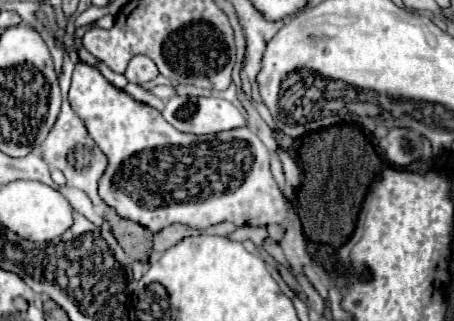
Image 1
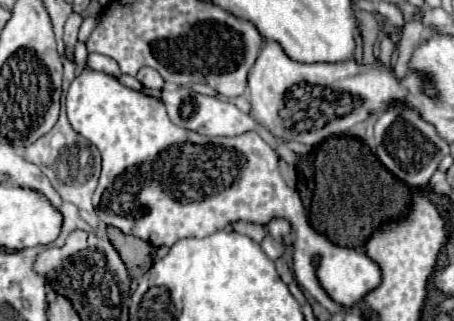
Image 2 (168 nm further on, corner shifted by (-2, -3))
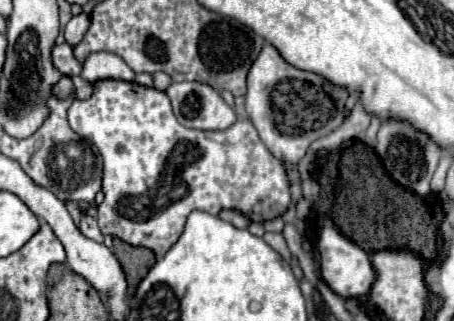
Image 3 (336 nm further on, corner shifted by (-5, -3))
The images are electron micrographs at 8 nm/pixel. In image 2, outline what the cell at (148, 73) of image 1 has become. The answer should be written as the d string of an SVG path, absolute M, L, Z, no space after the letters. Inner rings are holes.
M142 68L136 78L144 84L144 88L158 88L160 90L164 86L164 78L154 68Z

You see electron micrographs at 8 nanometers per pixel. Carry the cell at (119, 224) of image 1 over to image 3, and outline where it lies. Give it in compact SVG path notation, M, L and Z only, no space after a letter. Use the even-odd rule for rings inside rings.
M113 238L113 252L125 272L129 296L133 296L137 284L145 278L149 268L155 264L155 254L149 248L131 246L131 244L123 242L121 238Z

